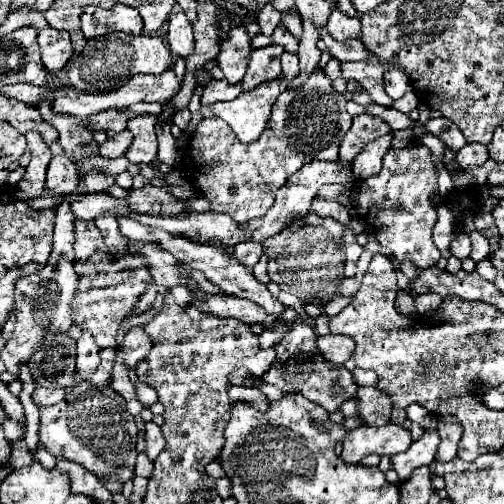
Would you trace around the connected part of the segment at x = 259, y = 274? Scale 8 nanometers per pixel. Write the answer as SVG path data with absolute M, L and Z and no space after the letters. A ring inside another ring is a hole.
M263 253L258 263L253 267L252 272L254 273L254 276L259 280L262 281L264 284L269 283L269 277L267 274L267 259L268 256L266 253Z

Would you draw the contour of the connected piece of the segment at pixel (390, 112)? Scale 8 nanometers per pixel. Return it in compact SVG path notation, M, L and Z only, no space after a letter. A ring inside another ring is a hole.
M372 103L372 105L368 105L368 107L366 107L366 113L368 113L368 115L372 115L372 117L378 117L378 119L388 121L388 125L390 125L394 131L410 127L410 119L408 119L404 113L400 113L400 111L392 109L392 107L382 107L382 105Z

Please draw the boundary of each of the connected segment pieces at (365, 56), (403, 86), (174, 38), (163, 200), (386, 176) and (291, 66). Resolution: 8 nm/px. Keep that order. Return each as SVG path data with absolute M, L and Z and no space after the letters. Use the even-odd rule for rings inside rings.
M326 27L320 29L320 37L324 39L326 47L332 51L332 55L340 61L370 61L370 51L362 45L360 39L346 39L346 41L336 41Z
M400 69L396 71L386 71L384 73L384 89L392 99L400 99L408 89L410 89L410 81L408 75Z
M178 3L172 7L168 17L168 45L170 51L178 57L188 57L194 51L192 25Z
M146 187L140 191L134 189L128 197L128 205L132 207L132 211L148 215L178 215L186 211L182 199L166 193L162 187Z
M412 139L404 149L390 149L384 155L382 171L374 177L368 177L358 183L358 207L356 213L362 217L372 229L376 231L376 239L380 241L382 247L390 249L392 255L402 263L402 261L412 261L418 269L434 267L440 259L440 251L436 249L432 241L432 229L436 225L436 205L434 197L438 193L438 169L432 161L432 153L428 147L420 145L418 139Z
M284 53L282 55L282 75L298 75L298 55L294 53ZM290 71L290 73L288 73Z

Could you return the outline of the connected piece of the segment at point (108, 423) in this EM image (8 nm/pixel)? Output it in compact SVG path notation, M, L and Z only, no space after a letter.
M82 381L68 393L66 401L60 401L50 407L38 407L40 411L40 441L52 455L62 455L74 463L80 463L84 469L92 471L104 487L112 493L120 493L122 485L134 475L136 463L136 431L134 417L126 411L126 401L110 387L94 387L90 381Z

